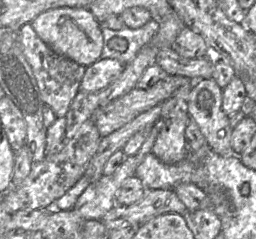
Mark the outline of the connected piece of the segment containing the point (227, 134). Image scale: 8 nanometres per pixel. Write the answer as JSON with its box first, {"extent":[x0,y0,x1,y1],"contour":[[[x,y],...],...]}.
{"extent":[185,79,238,157],"contour":[[[213,79],[195,80],[185,109],[199,126],[212,150],[224,157],[238,156],[231,146],[233,128],[222,109],[223,89]]]}

